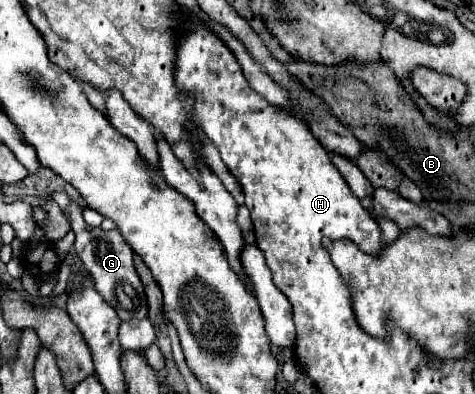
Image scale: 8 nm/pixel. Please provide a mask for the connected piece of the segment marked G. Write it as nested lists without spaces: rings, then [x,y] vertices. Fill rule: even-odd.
[[[75,202],[69,204],[69,220],[71,228],[75,232],[75,252],[79,260],[83,262],[85,270],[93,276],[95,288],[101,292],[107,304],[111,304],[121,320],[133,320],[133,318],[145,318],[149,314],[147,308],[147,296],[143,290],[143,284],[135,272],[133,266],[133,250],[125,242],[125,238],[115,232],[115,236],[103,236],[101,228],[91,228],[83,220],[83,208]]]

